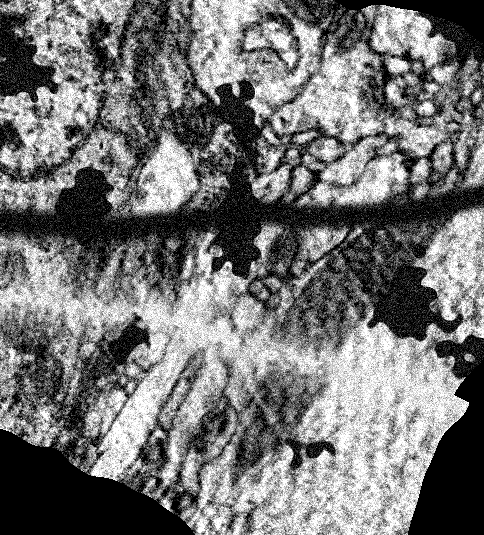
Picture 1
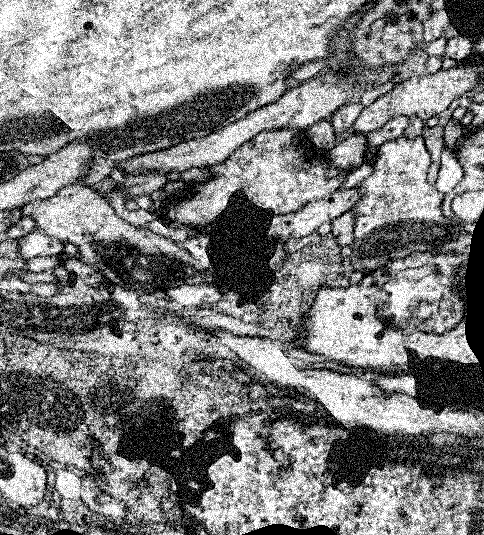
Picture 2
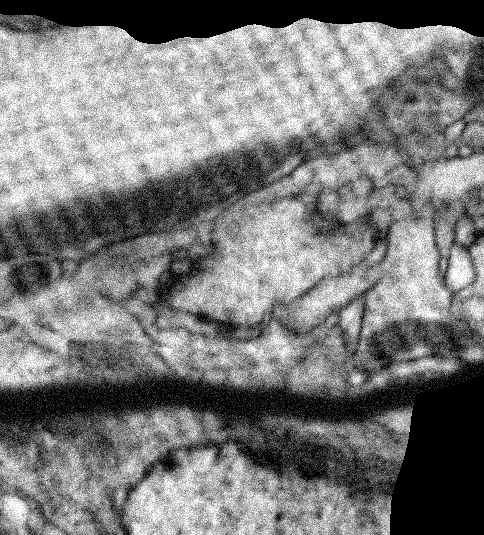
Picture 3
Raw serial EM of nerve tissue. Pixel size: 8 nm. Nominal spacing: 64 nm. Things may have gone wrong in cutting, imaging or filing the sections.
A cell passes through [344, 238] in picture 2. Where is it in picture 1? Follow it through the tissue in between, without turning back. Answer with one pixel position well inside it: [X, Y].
[326, 149]

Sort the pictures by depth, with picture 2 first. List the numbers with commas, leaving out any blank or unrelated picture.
2, 3, 1

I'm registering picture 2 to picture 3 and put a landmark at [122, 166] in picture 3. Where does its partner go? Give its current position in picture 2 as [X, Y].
[107, 96]

